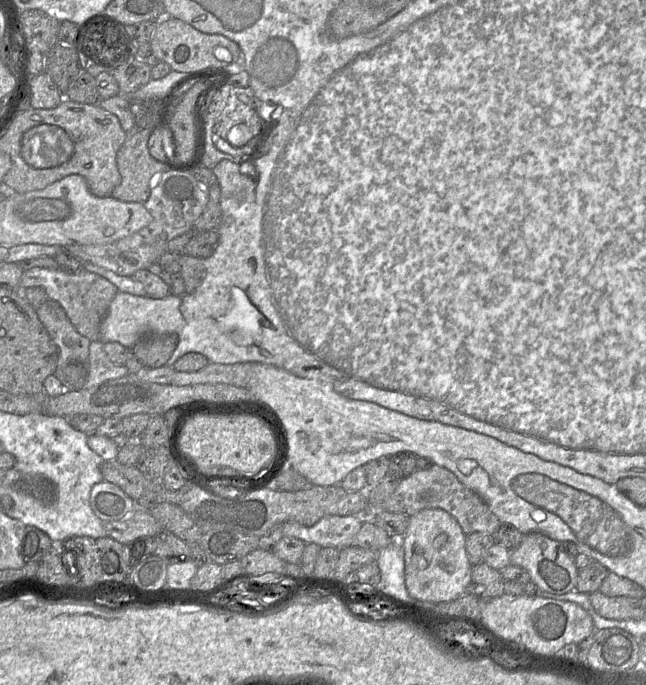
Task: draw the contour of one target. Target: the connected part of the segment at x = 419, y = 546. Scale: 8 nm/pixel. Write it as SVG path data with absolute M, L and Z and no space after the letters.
M439 508L417 512L409 517L408 527L398 541L404 550L405 585L412 598L441 603L468 592L473 565L465 548L466 535L449 513Z

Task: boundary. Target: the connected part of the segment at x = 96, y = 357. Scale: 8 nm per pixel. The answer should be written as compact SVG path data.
M101 340L92 341L89 347L89 376L84 388L91 388L107 380L119 379L130 374L125 365L110 361Z

